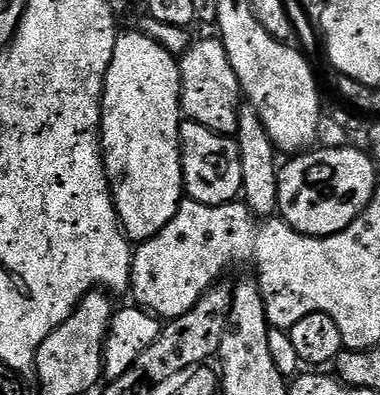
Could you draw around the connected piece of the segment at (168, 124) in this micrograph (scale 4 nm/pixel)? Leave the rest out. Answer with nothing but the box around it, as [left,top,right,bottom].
[101,30,185,241]

